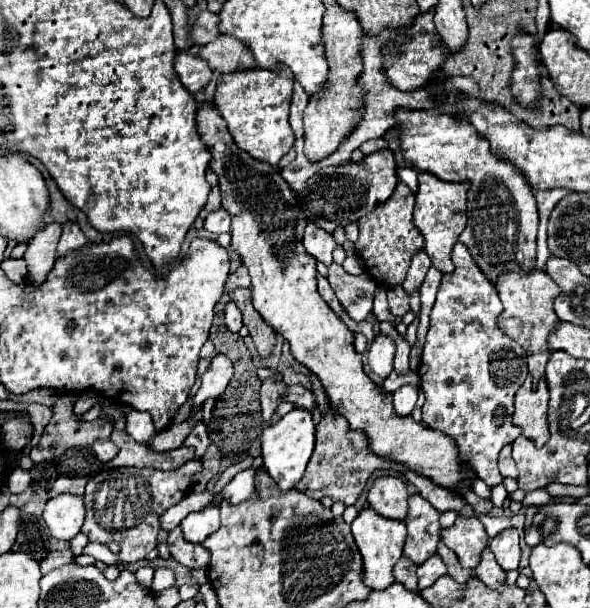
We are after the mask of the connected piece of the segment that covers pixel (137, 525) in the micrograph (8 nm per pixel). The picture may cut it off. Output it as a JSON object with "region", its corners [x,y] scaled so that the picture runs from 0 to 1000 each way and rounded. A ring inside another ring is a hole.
{"region":[[[334,757],[314,760],[307,770],[276,776],[263,770],[192,770],[171,773],[168,780],[154,783],[144,799],[144,862],[137,875],[151,885],[151,891],[164,895],[202,895],[202,921],[236,924],[246,921],[249,908],[266,898],[266,878],[273,872],[273,845],[300,829],[307,819],[317,816],[327,780],[341,776],[344,763]]]}

